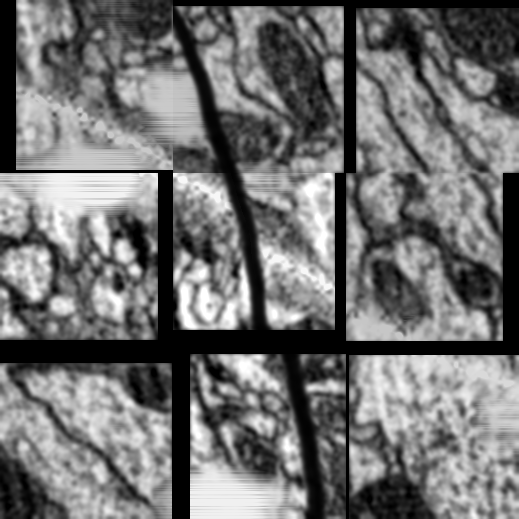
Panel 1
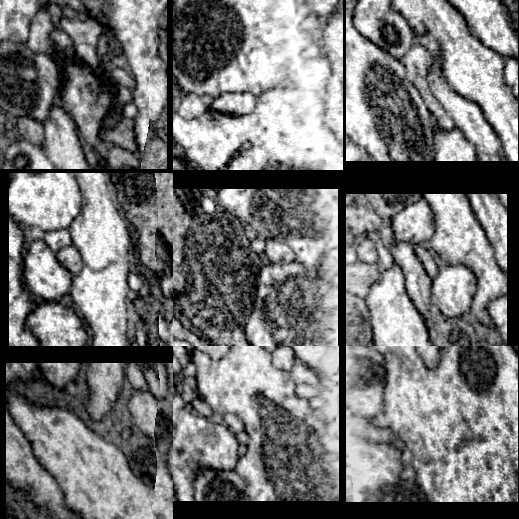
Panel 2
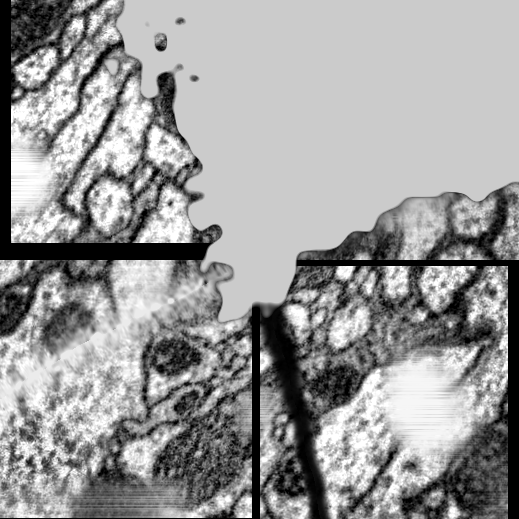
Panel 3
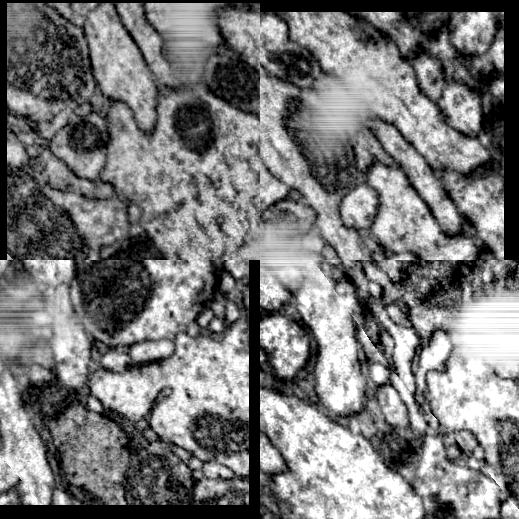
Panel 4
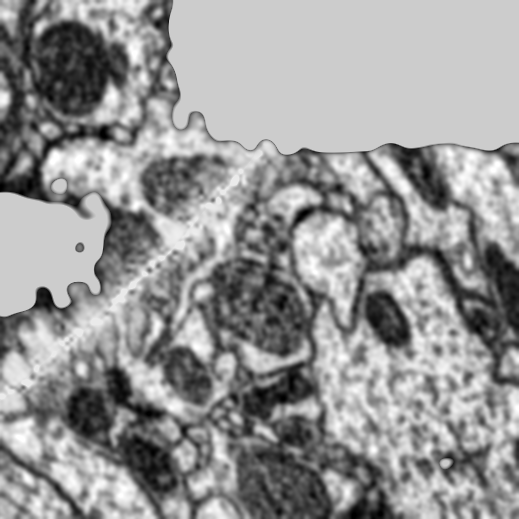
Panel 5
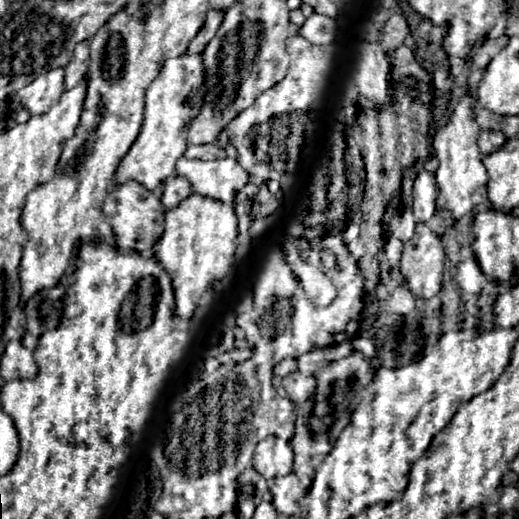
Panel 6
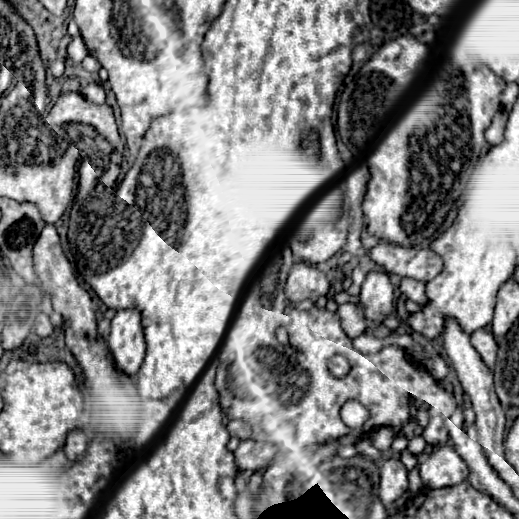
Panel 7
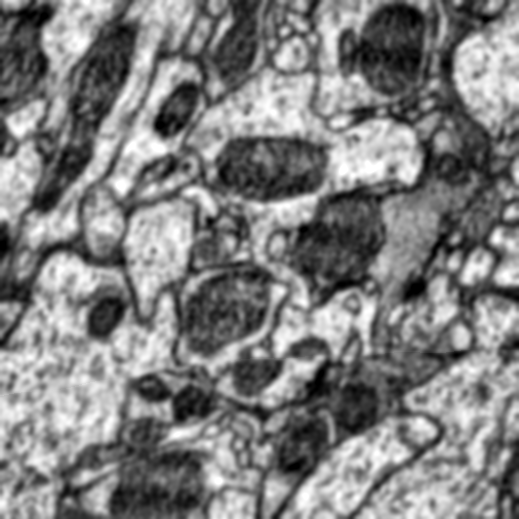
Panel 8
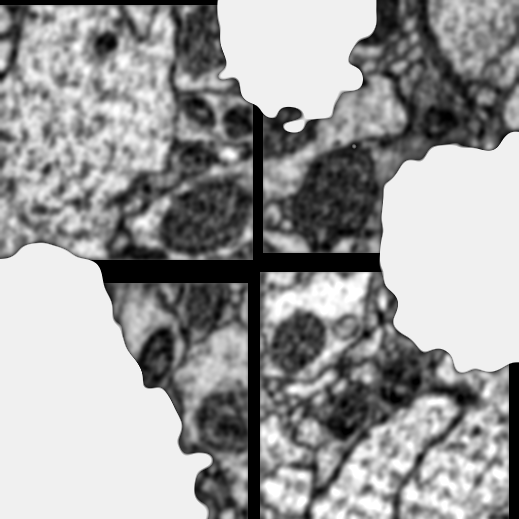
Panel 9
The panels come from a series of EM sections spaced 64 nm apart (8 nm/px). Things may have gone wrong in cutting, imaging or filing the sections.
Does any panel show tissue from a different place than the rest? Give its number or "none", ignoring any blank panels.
7

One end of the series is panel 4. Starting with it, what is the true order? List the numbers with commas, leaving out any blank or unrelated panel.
4, 2, 3, 1, 6, 5, 8, 9

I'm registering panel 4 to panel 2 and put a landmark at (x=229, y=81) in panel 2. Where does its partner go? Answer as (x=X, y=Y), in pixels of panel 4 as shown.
(x=144, y=332)

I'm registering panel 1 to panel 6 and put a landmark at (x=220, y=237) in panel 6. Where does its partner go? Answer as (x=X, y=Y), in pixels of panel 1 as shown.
(x=311, y=205)

